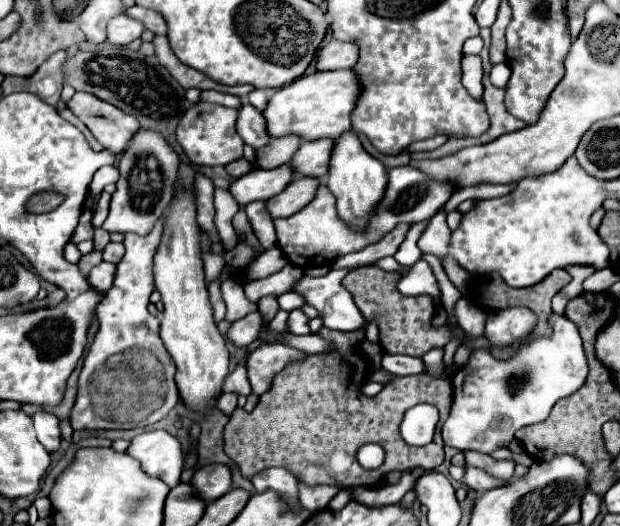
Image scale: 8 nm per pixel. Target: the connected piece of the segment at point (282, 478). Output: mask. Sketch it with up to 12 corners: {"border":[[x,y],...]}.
{"border":[[285,468],[253,476],[257,492],[275,492],[301,508],[297,480]]}

